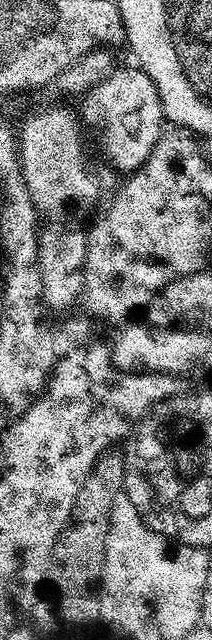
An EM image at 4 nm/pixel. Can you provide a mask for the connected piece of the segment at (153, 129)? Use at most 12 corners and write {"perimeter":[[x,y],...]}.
{"perimeter":[[115,68],[82,95],[81,122],[119,170],[165,130],[144,70]]}

